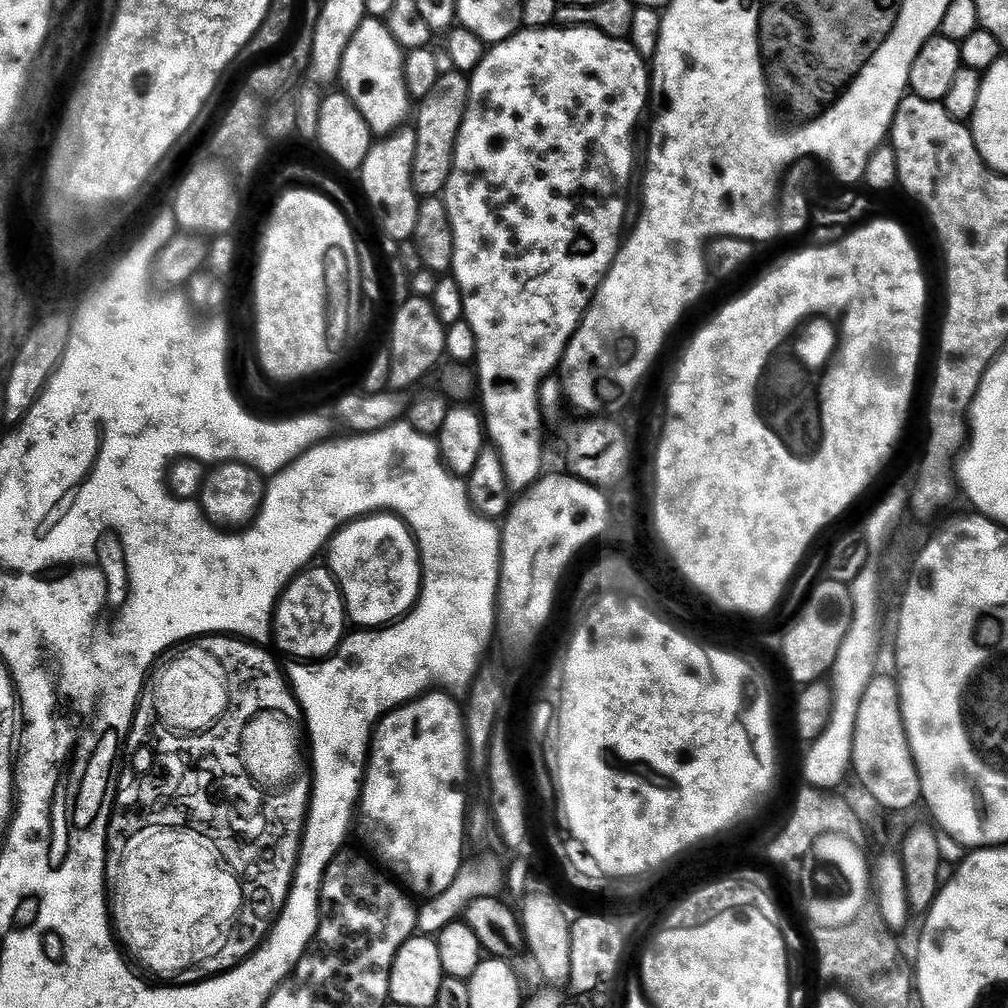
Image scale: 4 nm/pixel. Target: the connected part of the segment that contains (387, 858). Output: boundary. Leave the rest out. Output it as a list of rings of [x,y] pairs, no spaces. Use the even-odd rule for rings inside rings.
[[[429,690],[425,692],[423,696],[416,697],[416,699],[408,704],[401,704],[399,708],[395,708],[392,712],[389,712],[388,715],[376,725],[370,741],[368,767],[364,770],[364,782],[358,805],[358,832],[360,828],[361,838],[376,851],[377,858],[375,857],[375,859],[379,861],[397,881],[403,882],[409,893],[415,894],[417,897],[419,897],[418,895],[424,896],[423,898],[435,898],[442,895],[450,886],[450,882],[454,882],[457,876],[460,875],[461,867],[465,863],[464,842],[466,843],[466,812],[464,814],[464,796],[456,789],[456,779],[464,772],[464,763],[467,762],[468,758],[470,759],[470,749],[466,739],[465,713],[462,711],[461,705],[456,705],[447,695],[451,696],[444,690]]]

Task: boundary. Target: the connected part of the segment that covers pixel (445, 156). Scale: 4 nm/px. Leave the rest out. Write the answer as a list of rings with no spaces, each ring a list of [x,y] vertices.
[[[446,72],[437,79],[434,90],[419,101],[420,113],[416,116],[416,149],[412,167],[412,185],[417,196],[440,196],[452,173],[456,161],[456,143],[462,130],[462,118],[468,105],[469,77],[462,72]]]

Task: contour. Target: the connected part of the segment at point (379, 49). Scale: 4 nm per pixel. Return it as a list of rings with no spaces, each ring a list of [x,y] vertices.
[[[365,18],[354,38],[350,38],[350,46],[346,46],[339,83],[344,83],[343,91],[358,106],[377,137],[392,135],[407,121],[404,119],[408,116],[410,97],[404,77],[405,59],[405,49],[400,47],[394,34],[390,34],[383,19]]]

